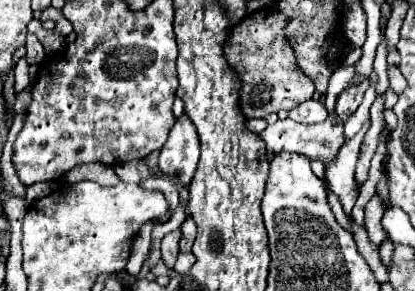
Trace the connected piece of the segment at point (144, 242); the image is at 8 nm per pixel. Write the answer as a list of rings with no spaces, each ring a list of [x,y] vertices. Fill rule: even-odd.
[[[152,220],[148,221],[140,228],[134,239],[135,241],[131,247],[132,252],[126,266],[126,271],[131,275],[137,275],[141,271],[142,265],[150,251],[152,228],[157,224],[159,223],[153,222]]]

